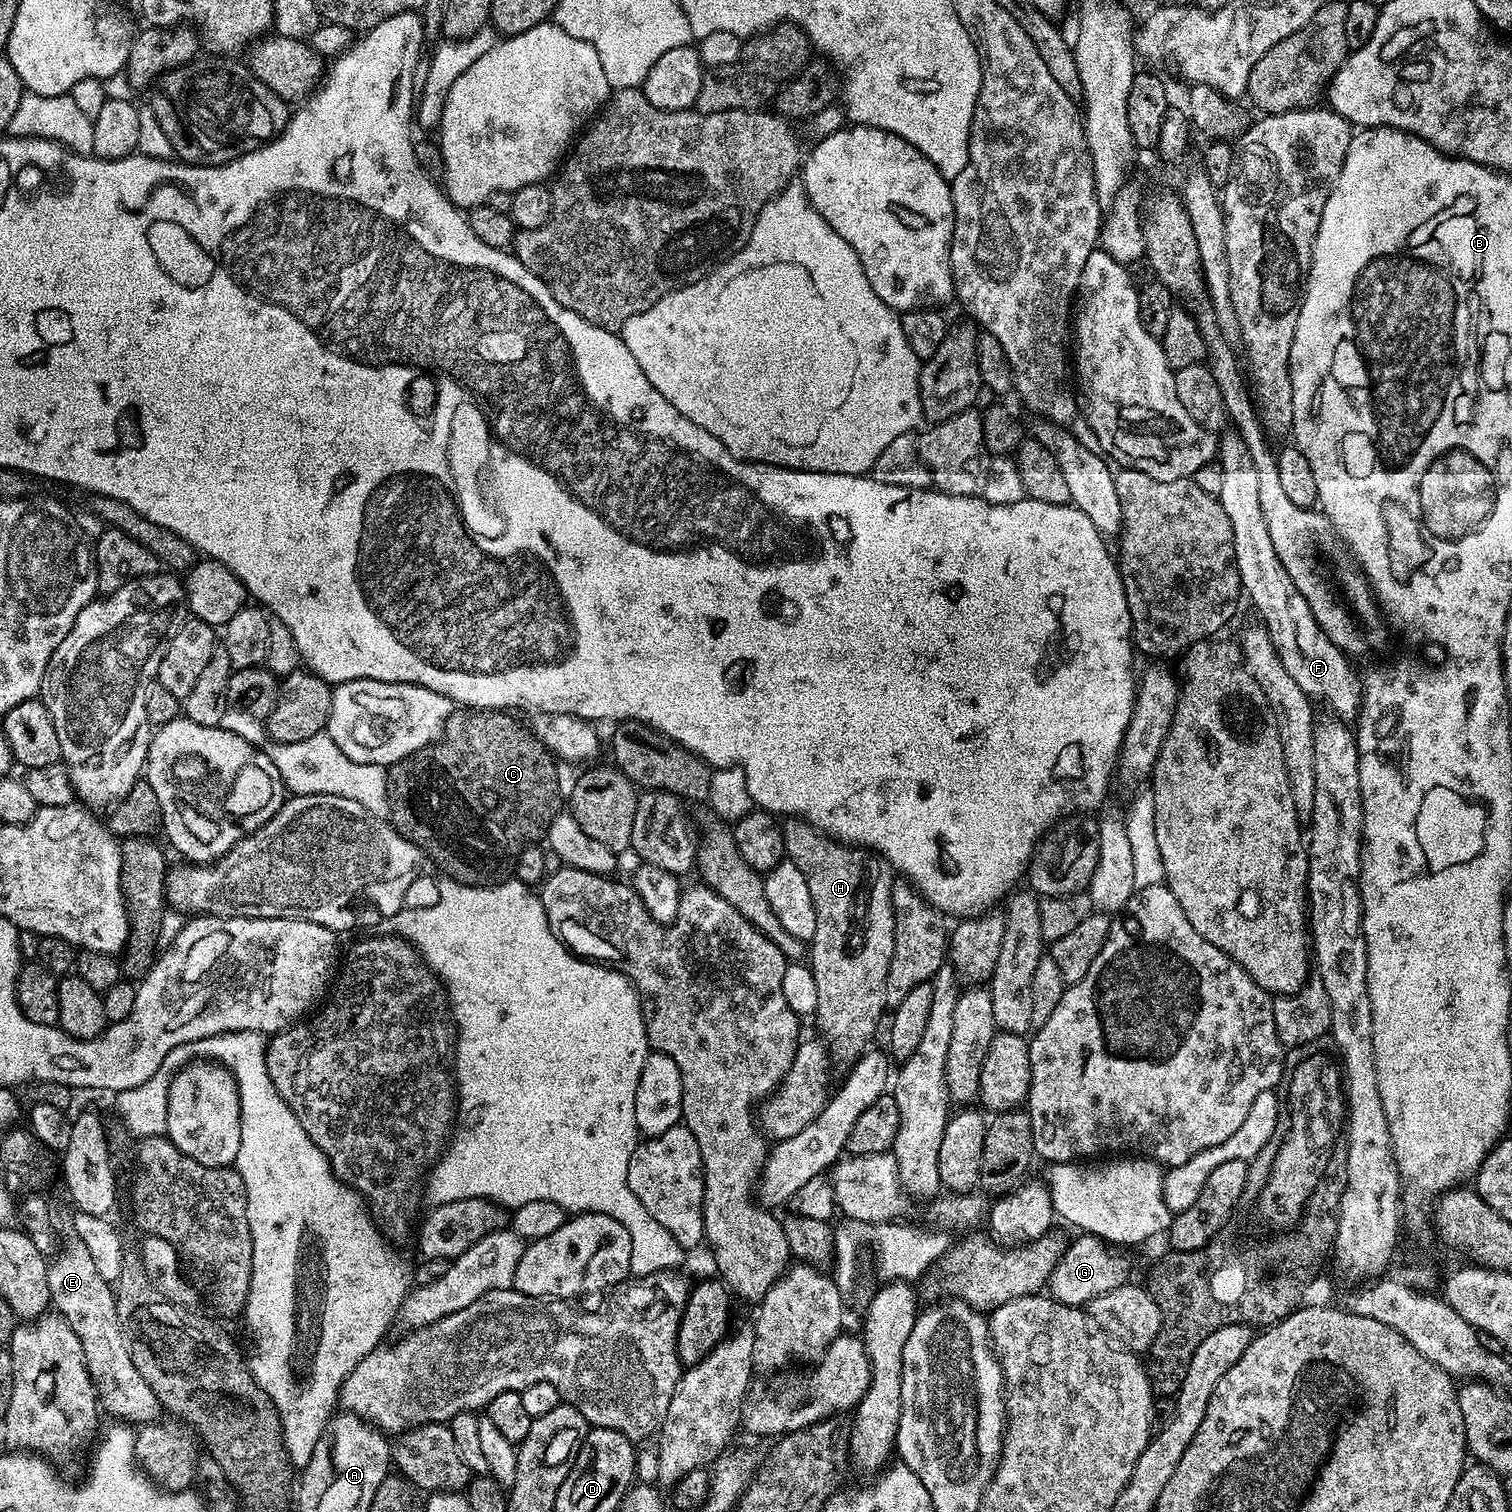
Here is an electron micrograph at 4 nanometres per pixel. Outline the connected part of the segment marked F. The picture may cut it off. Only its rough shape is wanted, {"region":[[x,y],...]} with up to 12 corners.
{"region":[[1239,432],[1218,440],[1241,589],[1313,702],[1357,719],[1362,680],[1282,566]]}

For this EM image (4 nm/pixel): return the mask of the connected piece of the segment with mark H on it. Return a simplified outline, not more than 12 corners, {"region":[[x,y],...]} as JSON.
{"region":[[799,818],[785,857],[818,930],[814,1021],[831,1059],[886,1016],[894,869]]}

